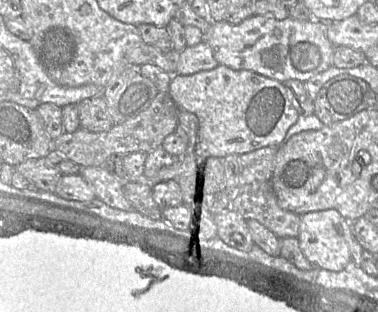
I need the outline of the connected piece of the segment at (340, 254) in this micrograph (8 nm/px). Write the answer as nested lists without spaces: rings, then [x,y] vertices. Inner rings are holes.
[[[326,209],[300,215],[298,240],[305,257],[315,266],[325,270],[341,271],[350,261],[350,226],[337,210]]]

